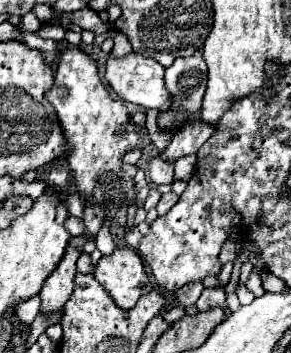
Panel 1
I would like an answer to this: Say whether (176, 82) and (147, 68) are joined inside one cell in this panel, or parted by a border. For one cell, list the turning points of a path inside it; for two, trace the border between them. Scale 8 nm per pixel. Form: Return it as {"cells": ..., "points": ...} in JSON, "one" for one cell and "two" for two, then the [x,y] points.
{"cells":"two","points":[[160,112],[172,110],[173,102],[173,96],[169,93],[169,90],[165,85],[164,68]]}

